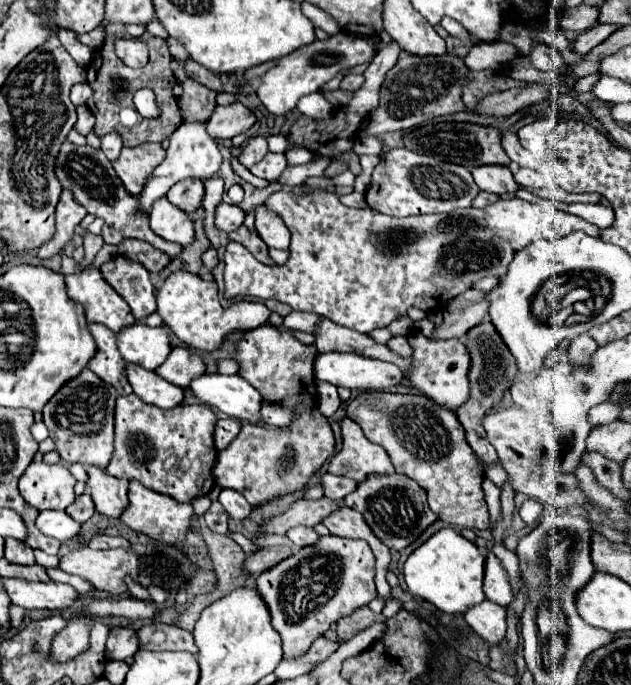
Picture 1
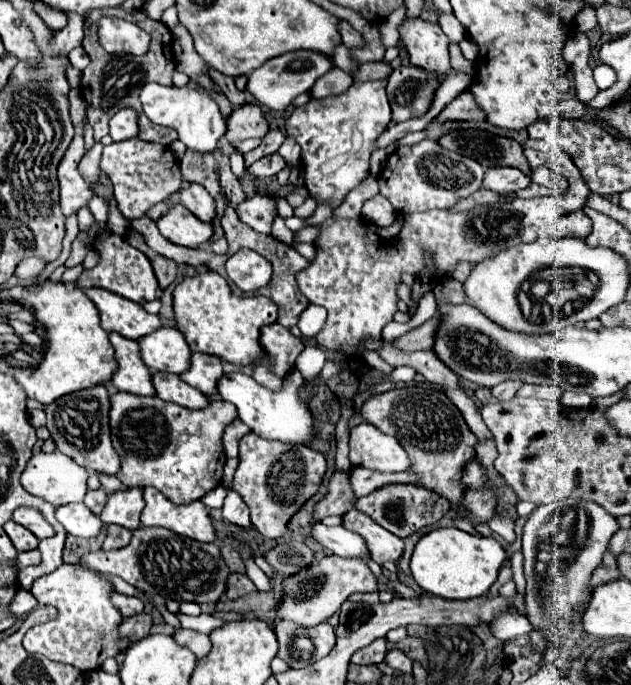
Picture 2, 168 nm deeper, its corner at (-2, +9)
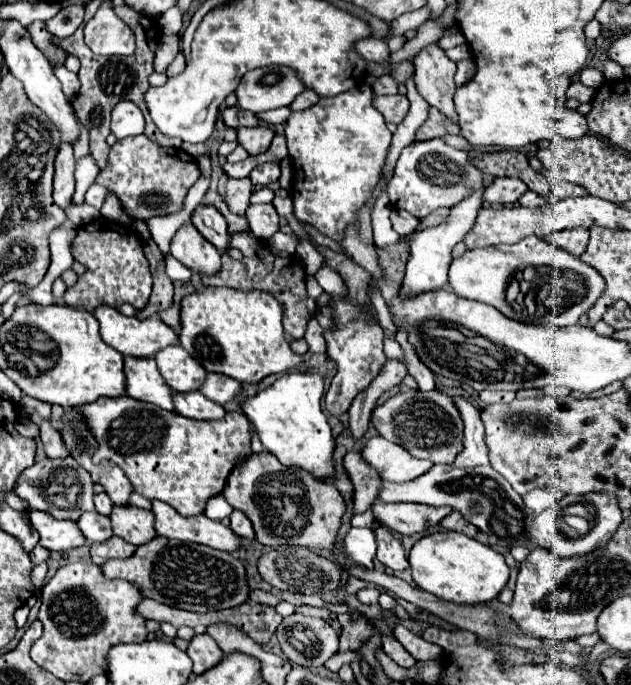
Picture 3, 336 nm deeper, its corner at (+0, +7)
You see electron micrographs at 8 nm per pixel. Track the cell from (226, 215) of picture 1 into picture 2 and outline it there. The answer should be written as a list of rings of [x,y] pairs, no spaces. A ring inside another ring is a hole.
[[[248,197],[236,207],[238,219],[244,221],[246,225],[254,227],[260,233],[270,233],[270,209],[276,209],[276,201],[270,199],[266,201],[264,197]]]

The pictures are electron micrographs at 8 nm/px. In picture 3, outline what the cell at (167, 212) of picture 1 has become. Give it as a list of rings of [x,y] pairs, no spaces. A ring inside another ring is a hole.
[[[192,223],[178,229],[170,243],[170,253],[196,275],[216,275],[222,265],[222,255],[196,231]]]

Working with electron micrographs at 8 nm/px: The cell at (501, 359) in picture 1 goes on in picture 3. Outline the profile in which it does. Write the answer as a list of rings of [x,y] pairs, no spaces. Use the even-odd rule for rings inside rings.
[[[452,511],[444,521],[440,521],[440,525],[446,529],[446,531],[460,531],[468,537],[476,537],[476,527],[472,527],[468,521],[462,519],[462,515],[458,511]]]

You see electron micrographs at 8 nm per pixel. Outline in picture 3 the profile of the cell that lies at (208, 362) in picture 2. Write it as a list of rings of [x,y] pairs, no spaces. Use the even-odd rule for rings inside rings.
[[[208,375],[204,381],[204,387],[200,389],[200,393],[204,393],[210,401],[226,405],[232,399],[236,399],[242,391],[242,383],[228,379],[226,375]]]

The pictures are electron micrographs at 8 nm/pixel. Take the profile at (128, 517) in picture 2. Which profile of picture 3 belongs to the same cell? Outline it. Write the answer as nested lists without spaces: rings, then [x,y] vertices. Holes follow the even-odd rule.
[[[114,507],[112,515],[114,535],[122,537],[132,545],[144,545],[156,537],[154,513],[138,507]]]

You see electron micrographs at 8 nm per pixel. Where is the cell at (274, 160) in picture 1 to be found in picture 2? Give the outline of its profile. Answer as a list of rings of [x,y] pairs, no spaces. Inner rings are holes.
[[[272,153],[272,155],[266,155],[262,159],[258,159],[252,167],[250,167],[250,173],[254,177],[274,177],[278,175],[278,171],[282,171],[286,167],[286,161],[282,155],[278,153]]]

